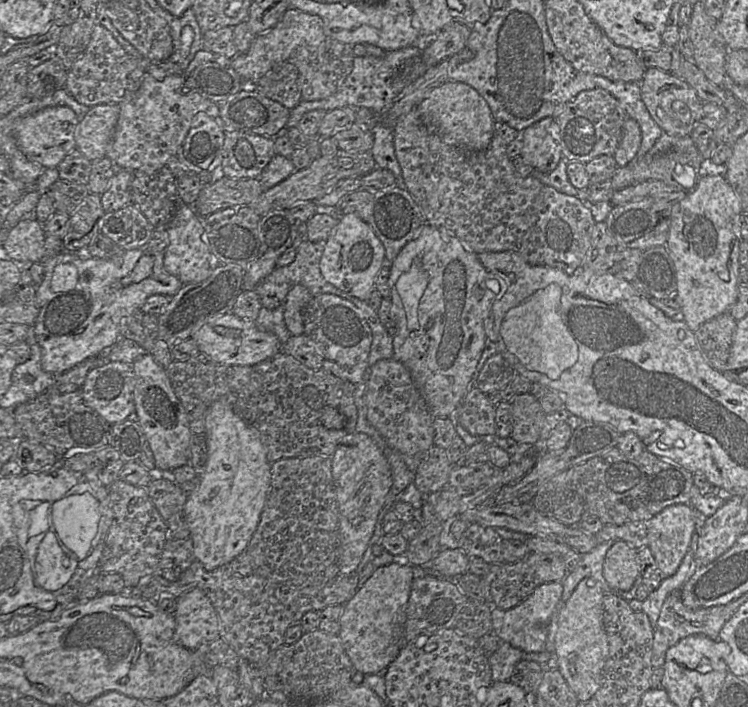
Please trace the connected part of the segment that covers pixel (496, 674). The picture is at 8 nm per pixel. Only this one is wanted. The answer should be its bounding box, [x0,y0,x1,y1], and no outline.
[488,641,552,682]

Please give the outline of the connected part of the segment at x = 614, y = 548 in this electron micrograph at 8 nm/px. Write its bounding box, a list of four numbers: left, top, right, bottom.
[603,541,640,591]

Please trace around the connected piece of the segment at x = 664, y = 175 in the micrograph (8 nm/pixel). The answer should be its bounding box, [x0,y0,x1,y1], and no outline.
[626,133,702,188]

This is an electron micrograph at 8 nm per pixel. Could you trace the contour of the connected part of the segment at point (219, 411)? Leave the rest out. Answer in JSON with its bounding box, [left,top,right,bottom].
[184,399,271,571]

